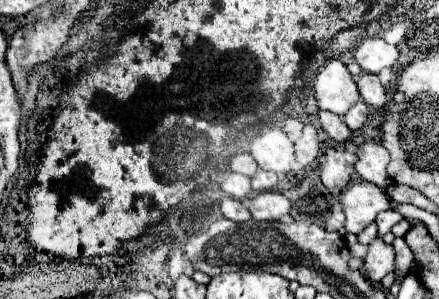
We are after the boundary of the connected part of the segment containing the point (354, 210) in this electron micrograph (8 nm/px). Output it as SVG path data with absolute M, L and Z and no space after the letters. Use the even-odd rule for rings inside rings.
M349 182L347 188L339 194L345 212L345 230L359 234L367 224L375 220L381 210L389 210L389 196L371 182Z

